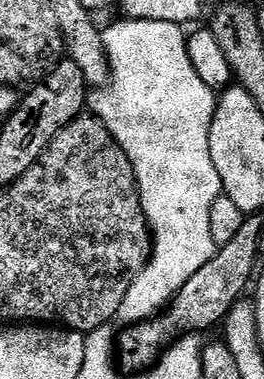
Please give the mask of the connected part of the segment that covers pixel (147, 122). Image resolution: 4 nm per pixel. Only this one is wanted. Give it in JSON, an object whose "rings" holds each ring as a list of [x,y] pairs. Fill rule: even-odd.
{"rings":[[[120,19],[108,29],[104,28],[102,37],[110,65],[110,81],[104,88],[96,88],[90,94],[89,109],[105,123],[125,155],[129,155],[129,163],[133,163],[143,216],[151,226],[153,238],[151,259],[132,279],[119,308],[118,320],[134,323],[156,316],[180,287],[194,273],[201,271],[215,254],[217,246],[213,243],[213,235],[209,235],[209,211],[223,193],[223,184],[209,151],[209,127],[213,123],[217,93],[206,86],[194,70],[187,50],[188,34],[180,26],[149,19]]]}

